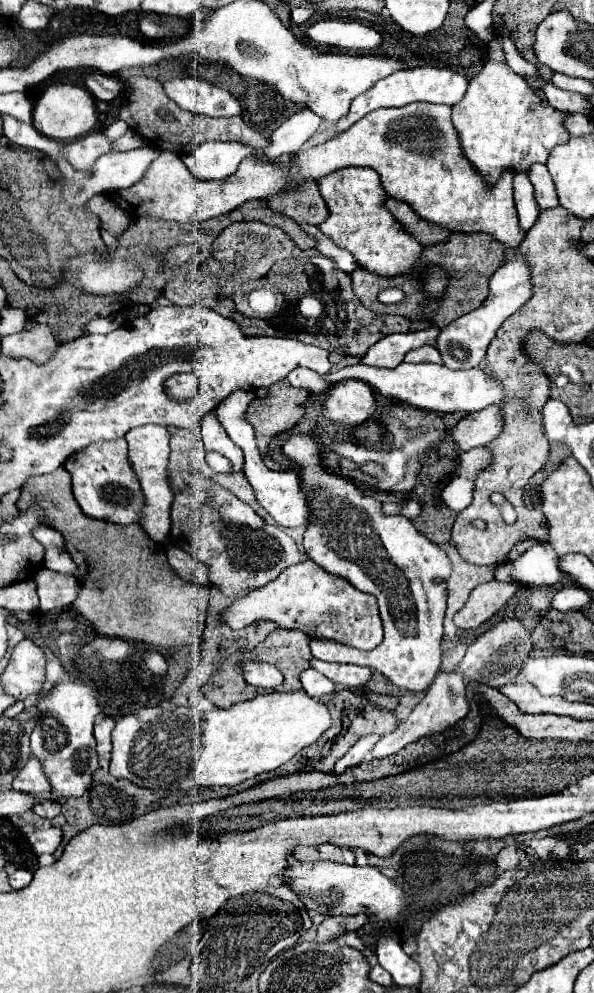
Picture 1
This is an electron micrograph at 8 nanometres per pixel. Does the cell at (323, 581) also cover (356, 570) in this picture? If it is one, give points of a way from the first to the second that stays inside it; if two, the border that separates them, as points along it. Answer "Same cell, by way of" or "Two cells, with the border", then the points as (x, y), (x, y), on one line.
Two cells, with the border (305, 557), (309, 557), (323, 570), (348, 580), (357, 590), (375, 596), (384, 628), (383, 641), (375, 648)

